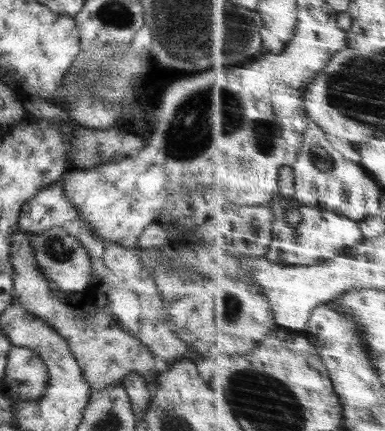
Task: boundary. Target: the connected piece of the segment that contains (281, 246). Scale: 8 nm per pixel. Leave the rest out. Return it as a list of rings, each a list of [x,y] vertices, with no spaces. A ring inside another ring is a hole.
[[[278,195],[274,198],[274,202],[270,203],[270,207],[275,213],[275,220],[272,223],[274,239],[268,245],[268,251],[264,255],[258,255],[258,257],[266,257],[275,264],[318,265],[344,253],[346,247],[353,249],[354,245],[361,244],[366,240],[359,221],[354,221],[354,218],[346,217],[345,214],[326,211],[319,206],[299,205],[294,196],[285,199]],[[294,207],[298,207],[302,211],[301,216],[303,217],[301,222],[296,225],[291,224],[286,219],[287,210],[292,210]]]

